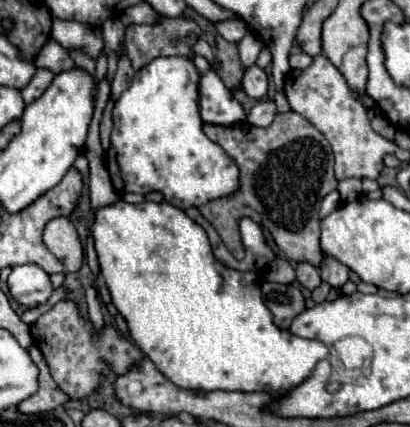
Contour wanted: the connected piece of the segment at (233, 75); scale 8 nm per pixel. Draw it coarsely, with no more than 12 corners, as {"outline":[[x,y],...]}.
{"outline":[[216,37],[216,73],[232,91],[244,67],[238,45]]}

